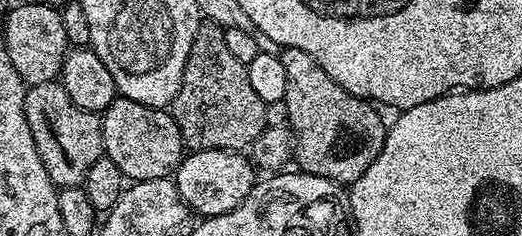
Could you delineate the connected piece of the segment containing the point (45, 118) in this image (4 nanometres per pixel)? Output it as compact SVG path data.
M58 81L29 86L24 99L24 115L28 119L28 131L32 131L36 151L44 163L44 171L48 171L55 186L81 185L83 179L88 175L88 167L92 167L92 163L96 163L104 155L101 116L76 107L76 103L72 103L72 99L68 99L68 91L64 91L64 87Z

